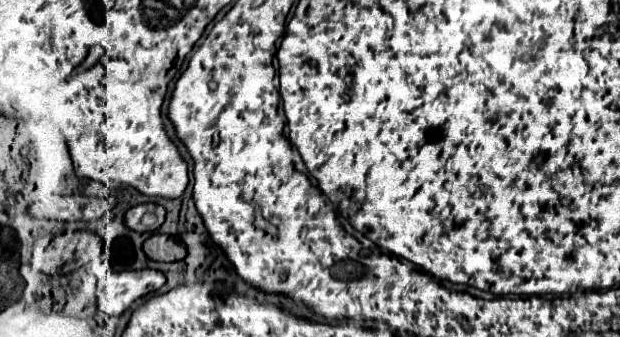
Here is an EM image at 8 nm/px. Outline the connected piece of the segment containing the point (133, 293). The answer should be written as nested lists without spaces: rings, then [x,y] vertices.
[[[123,270],[111,274],[97,284],[99,310],[107,316],[121,316],[137,298],[159,290],[165,284],[165,274],[159,270]]]

